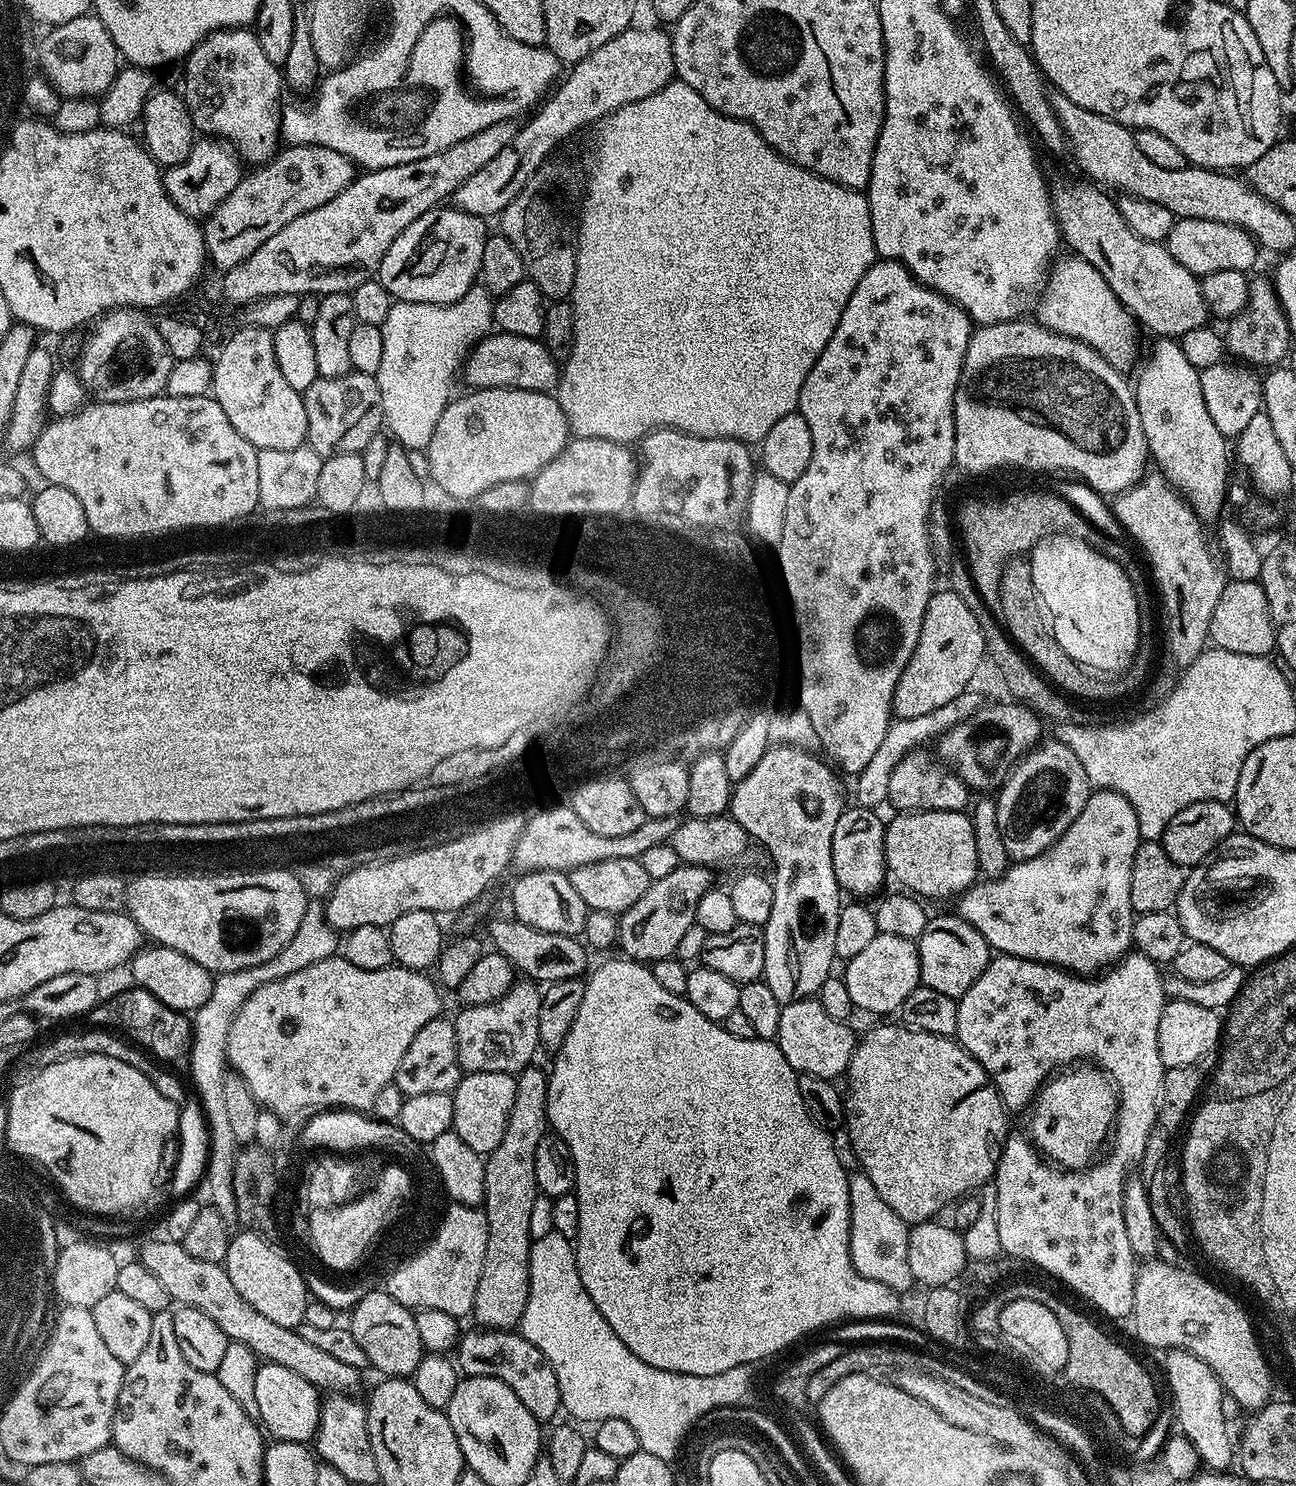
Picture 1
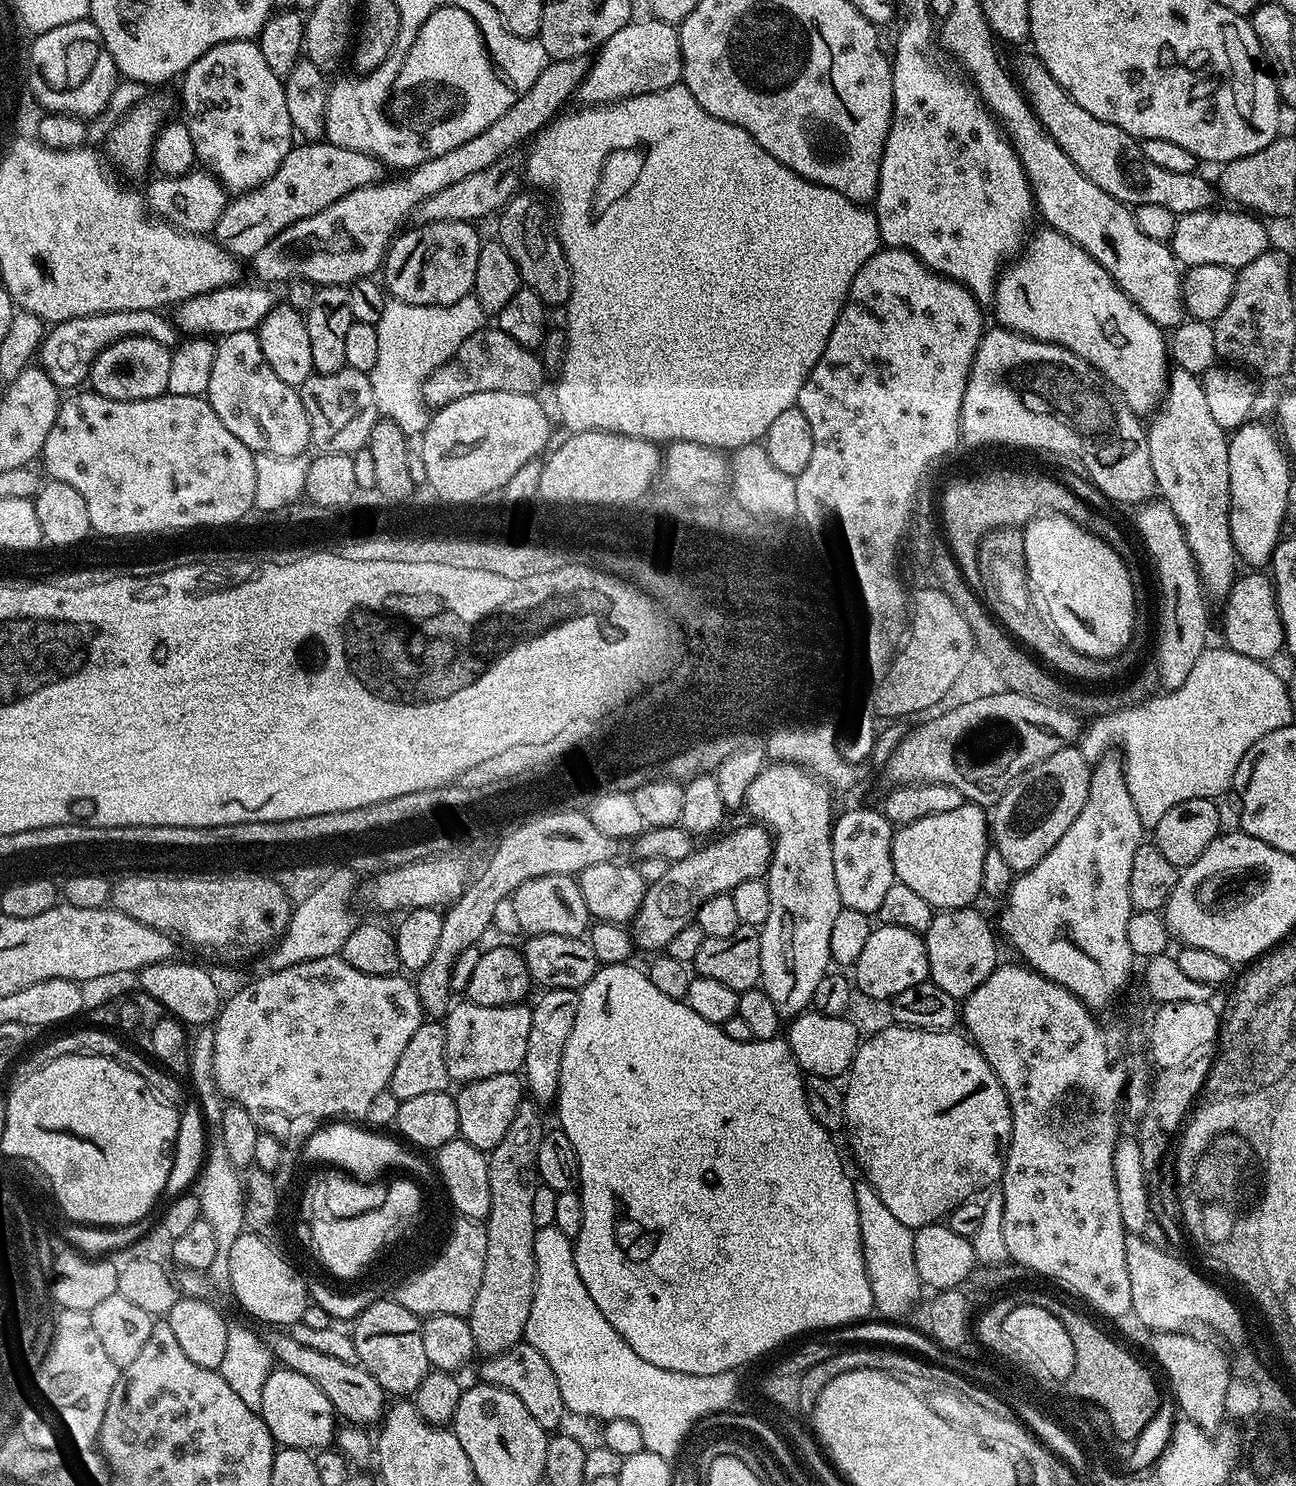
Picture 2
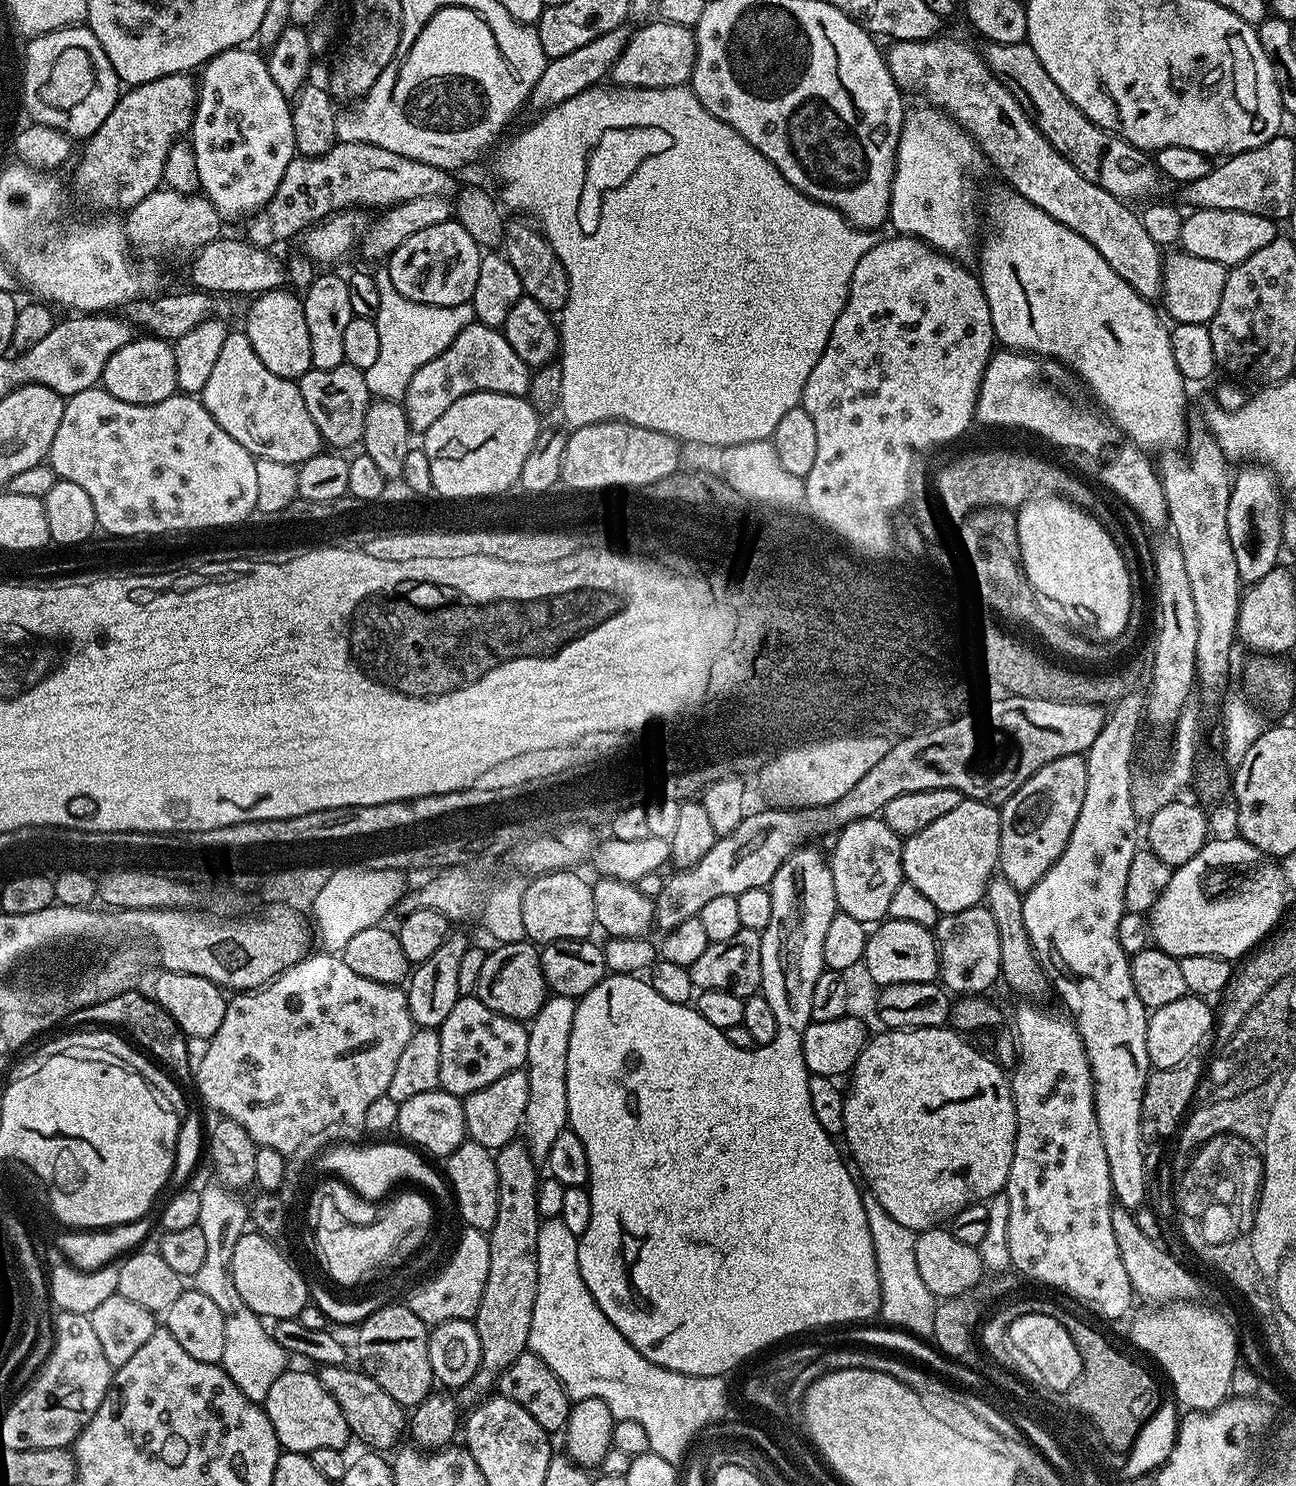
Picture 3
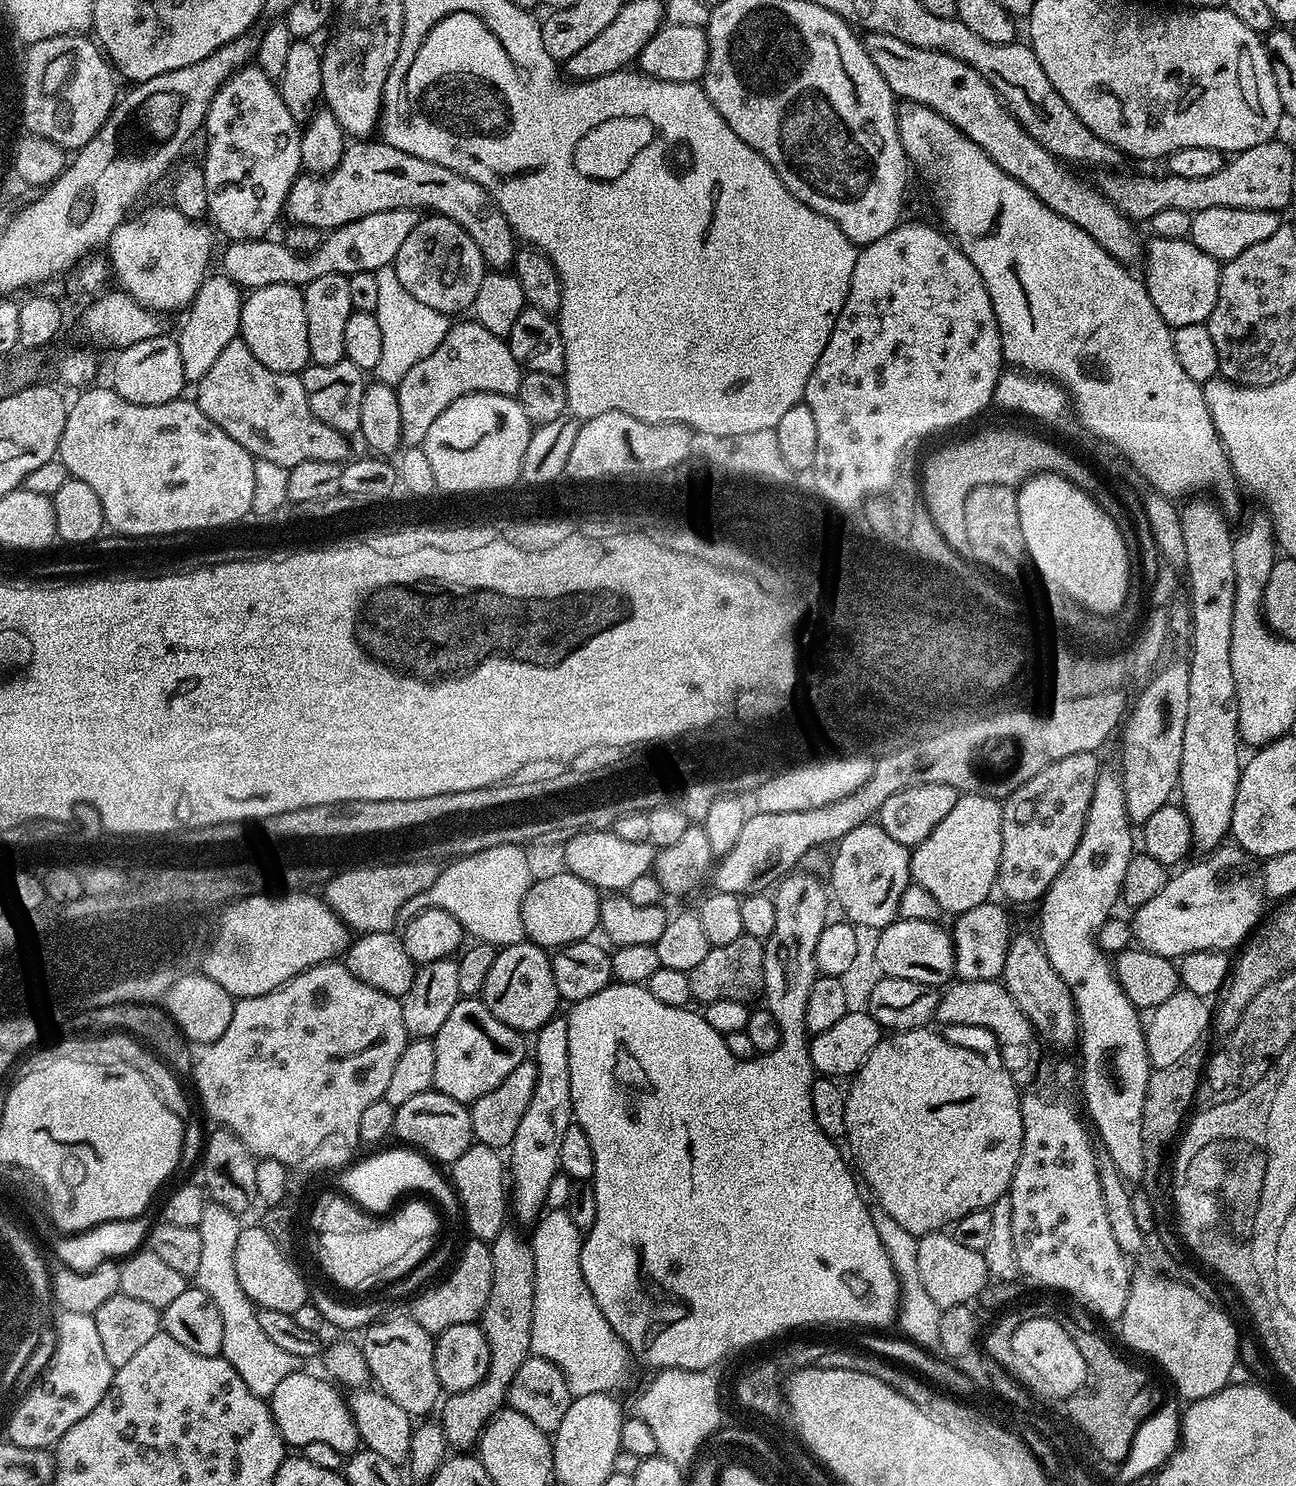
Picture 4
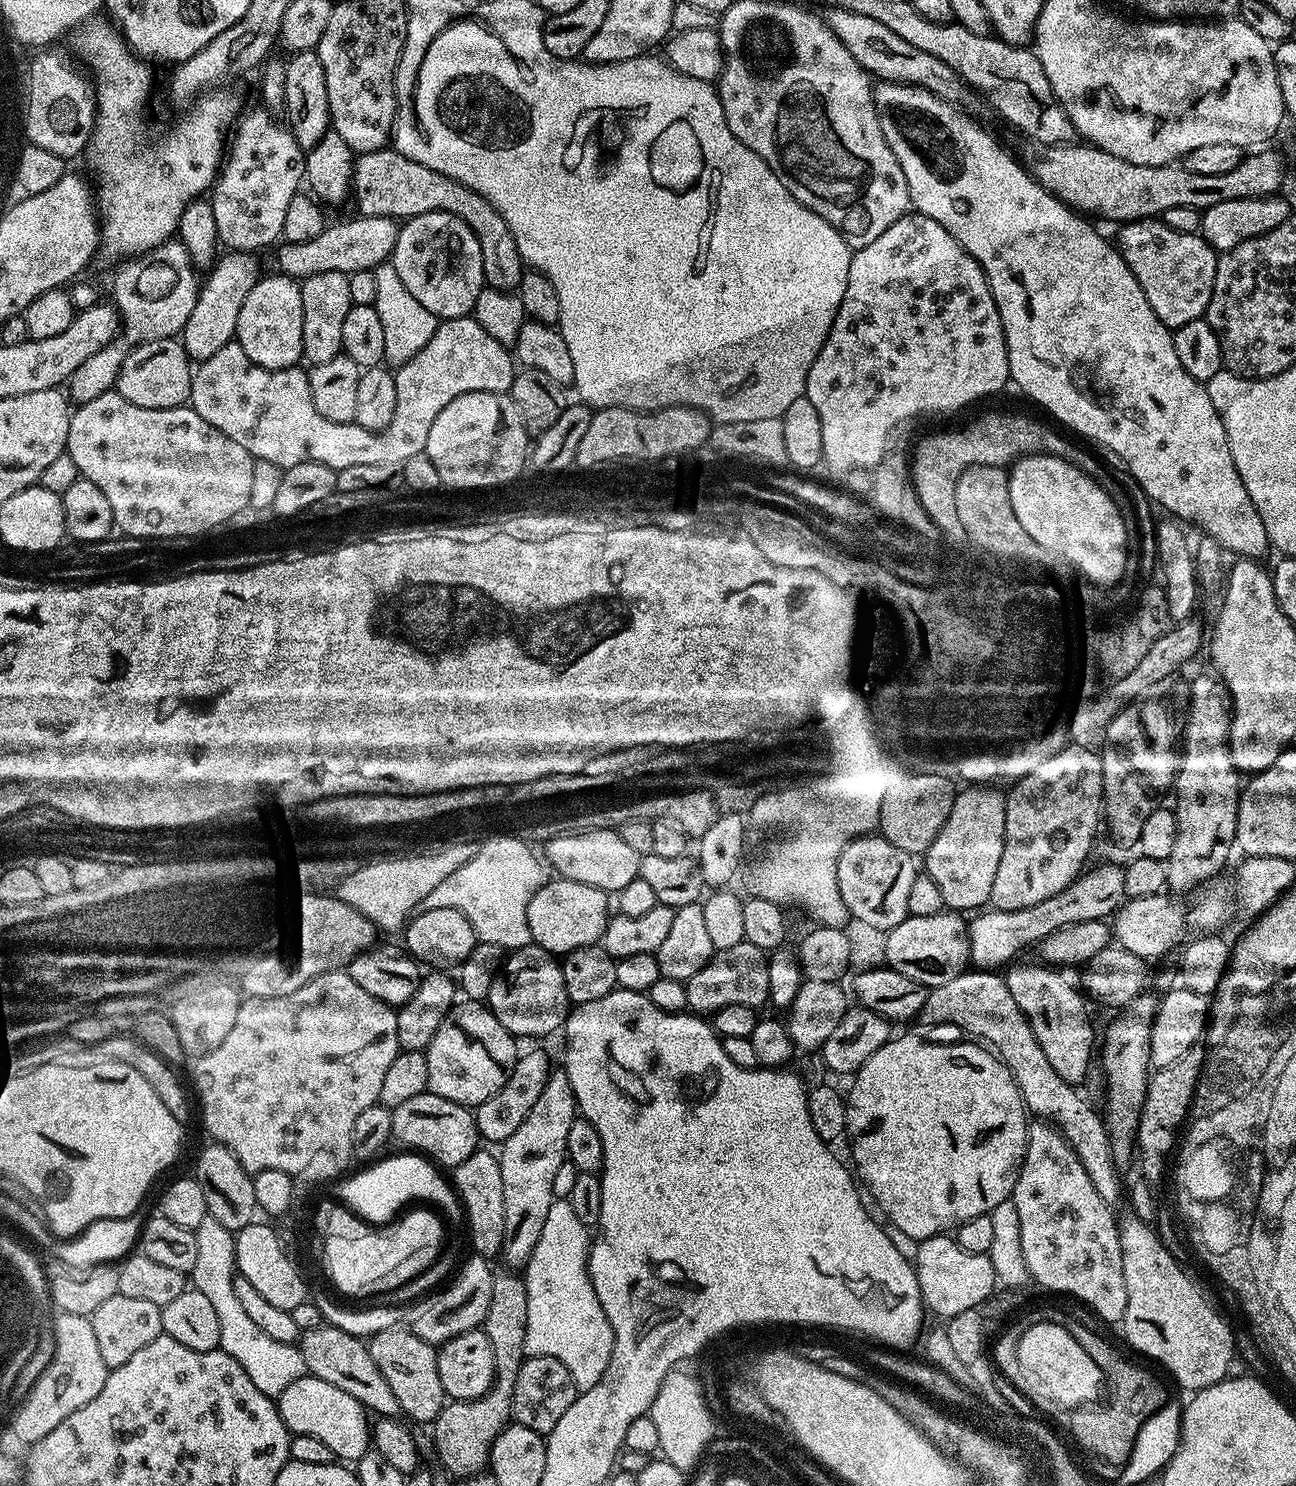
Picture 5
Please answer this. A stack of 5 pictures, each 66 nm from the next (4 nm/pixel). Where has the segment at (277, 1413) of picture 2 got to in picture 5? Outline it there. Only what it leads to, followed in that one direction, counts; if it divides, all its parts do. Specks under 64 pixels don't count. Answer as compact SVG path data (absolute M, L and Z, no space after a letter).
M306 1374L290 1382L290 1386L286 1386L286 1390L282 1390L278 1398L278 1407L282 1422L292 1436L310 1434L318 1438L325 1446L330 1446L337 1461L357 1462L369 1451L369 1413L358 1398L351 1397L350 1394L346 1394L346 1390L332 1386L322 1378Z

